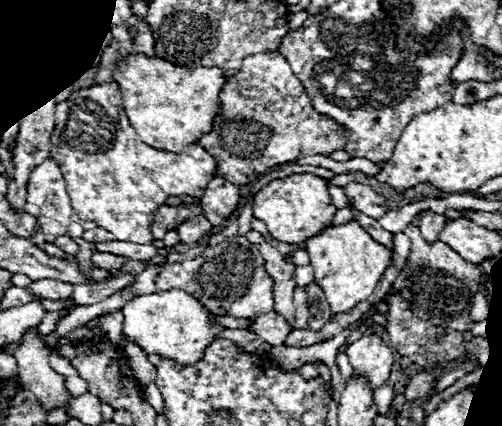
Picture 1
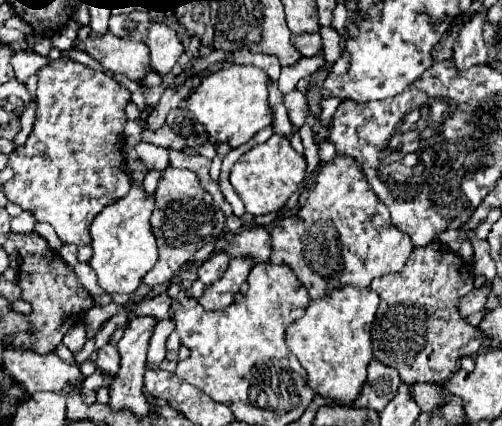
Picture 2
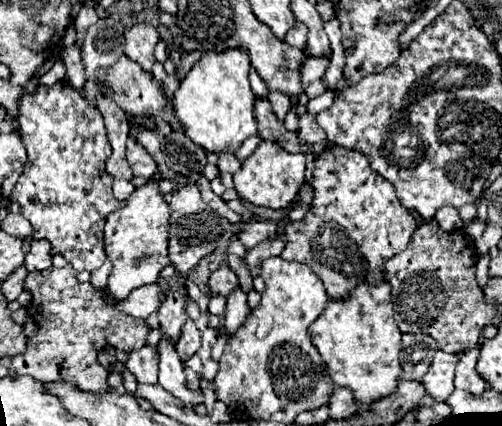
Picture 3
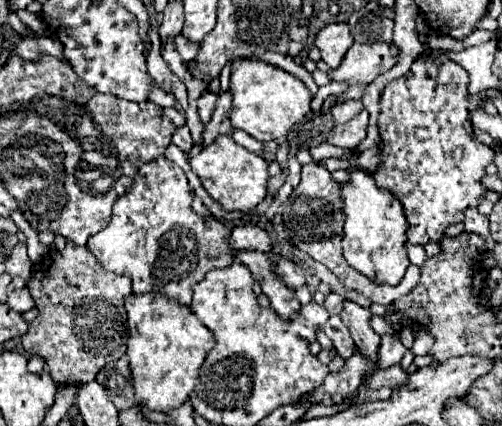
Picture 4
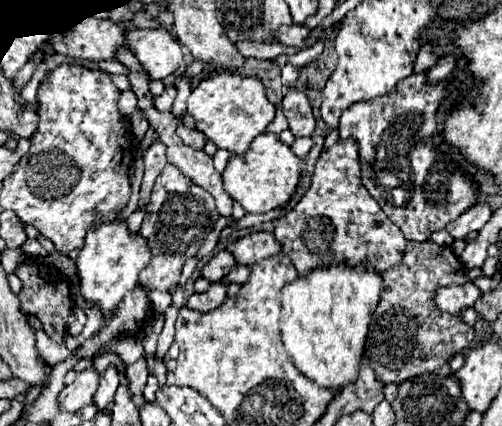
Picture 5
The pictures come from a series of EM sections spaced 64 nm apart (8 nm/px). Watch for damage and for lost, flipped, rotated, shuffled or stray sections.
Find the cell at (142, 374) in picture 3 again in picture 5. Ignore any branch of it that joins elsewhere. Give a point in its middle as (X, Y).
(108, 383)

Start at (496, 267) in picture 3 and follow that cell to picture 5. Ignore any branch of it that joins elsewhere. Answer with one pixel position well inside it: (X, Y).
(453, 299)

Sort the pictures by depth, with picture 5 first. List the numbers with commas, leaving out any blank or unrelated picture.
5, 1, 2, 4, 3

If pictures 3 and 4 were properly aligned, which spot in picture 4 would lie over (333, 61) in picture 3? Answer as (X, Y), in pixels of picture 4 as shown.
(150, 77)

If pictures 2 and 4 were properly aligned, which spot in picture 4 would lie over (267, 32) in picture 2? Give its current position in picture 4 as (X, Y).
(234, 32)

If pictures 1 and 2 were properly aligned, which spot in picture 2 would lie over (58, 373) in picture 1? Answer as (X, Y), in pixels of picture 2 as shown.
(28, 337)

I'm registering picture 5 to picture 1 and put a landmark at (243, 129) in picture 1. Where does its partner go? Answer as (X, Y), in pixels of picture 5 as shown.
(327, 241)

